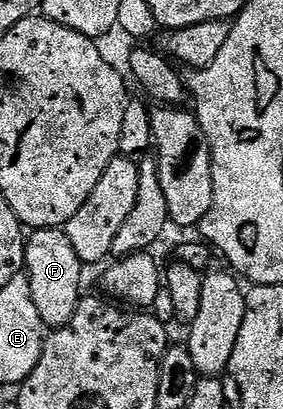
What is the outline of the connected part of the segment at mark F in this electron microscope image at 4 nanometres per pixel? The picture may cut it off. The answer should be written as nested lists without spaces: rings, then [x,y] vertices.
[[[43,227],[34,230],[25,241],[24,270],[29,277],[31,297],[35,300],[35,309],[43,317],[46,328],[65,327],[75,317],[75,309],[81,304],[81,258],[75,253],[71,241],[64,230],[55,227]]]

